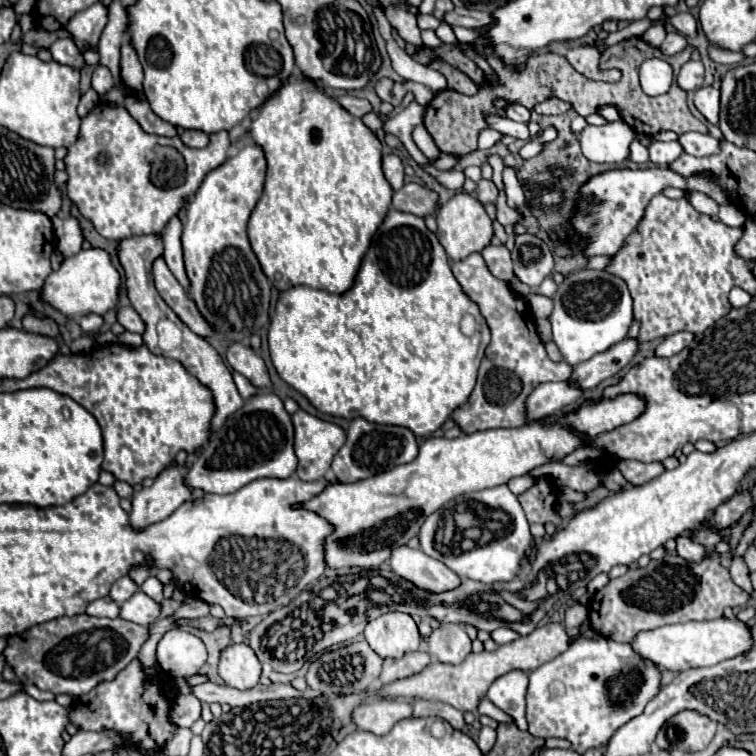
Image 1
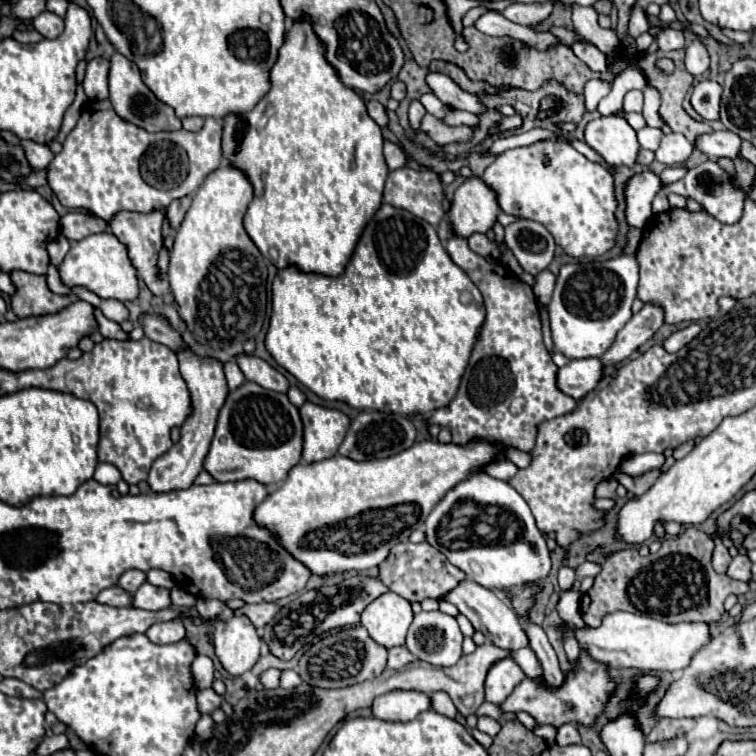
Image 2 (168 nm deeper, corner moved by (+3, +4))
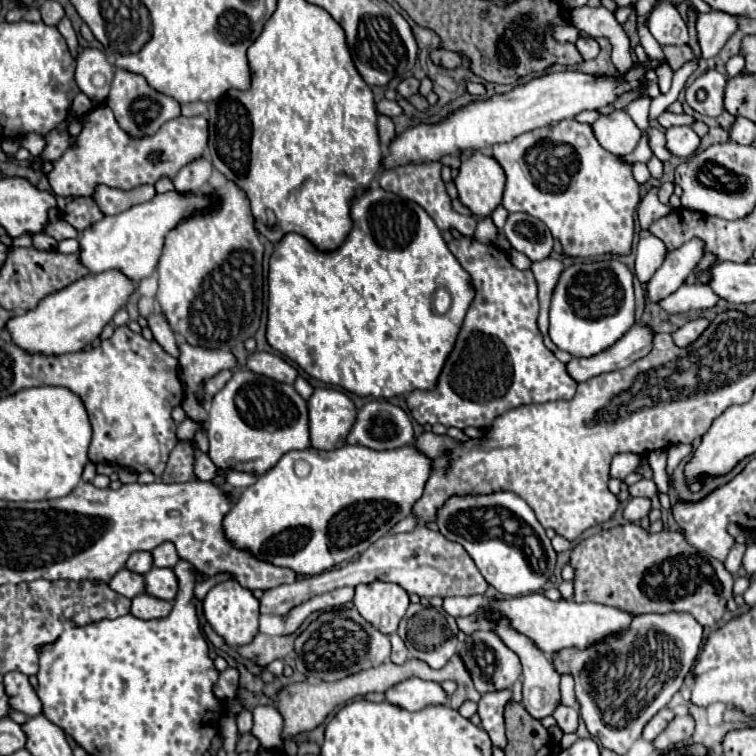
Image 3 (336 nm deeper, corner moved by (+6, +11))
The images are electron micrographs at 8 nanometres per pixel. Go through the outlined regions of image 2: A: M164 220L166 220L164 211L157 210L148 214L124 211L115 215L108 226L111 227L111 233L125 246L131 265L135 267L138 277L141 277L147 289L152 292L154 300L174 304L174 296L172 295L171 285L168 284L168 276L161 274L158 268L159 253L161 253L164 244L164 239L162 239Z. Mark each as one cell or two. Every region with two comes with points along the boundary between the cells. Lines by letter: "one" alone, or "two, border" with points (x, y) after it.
A: one

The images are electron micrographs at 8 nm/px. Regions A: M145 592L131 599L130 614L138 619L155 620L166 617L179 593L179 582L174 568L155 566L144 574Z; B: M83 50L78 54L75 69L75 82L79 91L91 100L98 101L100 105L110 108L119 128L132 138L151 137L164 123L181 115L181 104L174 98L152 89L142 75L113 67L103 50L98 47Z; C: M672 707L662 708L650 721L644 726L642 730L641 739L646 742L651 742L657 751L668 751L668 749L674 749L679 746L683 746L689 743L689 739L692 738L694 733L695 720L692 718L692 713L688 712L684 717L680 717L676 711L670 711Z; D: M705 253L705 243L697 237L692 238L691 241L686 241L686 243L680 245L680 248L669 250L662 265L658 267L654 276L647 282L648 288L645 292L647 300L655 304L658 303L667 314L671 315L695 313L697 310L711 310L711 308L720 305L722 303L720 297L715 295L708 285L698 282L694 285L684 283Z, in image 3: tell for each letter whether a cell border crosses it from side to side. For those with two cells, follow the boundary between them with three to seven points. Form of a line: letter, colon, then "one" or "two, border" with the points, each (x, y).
A: two, border (144, 592), (158, 598), (163, 598), (171, 603)
B: two, border (115, 68), (107, 97), (103, 102), (104, 104)
C: two, border (677, 714), (655, 737), (652, 743)
D: two, border (683, 282), (674, 292), (670, 292), (657, 302)

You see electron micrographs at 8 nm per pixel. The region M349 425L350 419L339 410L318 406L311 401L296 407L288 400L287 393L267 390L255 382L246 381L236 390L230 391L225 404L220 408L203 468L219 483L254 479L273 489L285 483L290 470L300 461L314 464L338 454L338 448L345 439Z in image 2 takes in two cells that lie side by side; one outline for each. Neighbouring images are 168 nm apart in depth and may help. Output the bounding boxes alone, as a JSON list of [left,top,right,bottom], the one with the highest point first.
[[203,381,303,489],[298,401,350,464]]

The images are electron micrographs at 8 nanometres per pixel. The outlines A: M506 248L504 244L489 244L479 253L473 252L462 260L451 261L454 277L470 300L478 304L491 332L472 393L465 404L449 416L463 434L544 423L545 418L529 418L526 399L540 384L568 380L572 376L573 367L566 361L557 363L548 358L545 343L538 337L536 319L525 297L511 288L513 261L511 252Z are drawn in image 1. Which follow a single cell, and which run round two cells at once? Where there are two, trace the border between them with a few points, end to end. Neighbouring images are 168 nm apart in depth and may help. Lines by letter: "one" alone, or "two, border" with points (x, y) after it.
A: two, border (479, 252), (487, 269), (494, 276), (508, 283)

